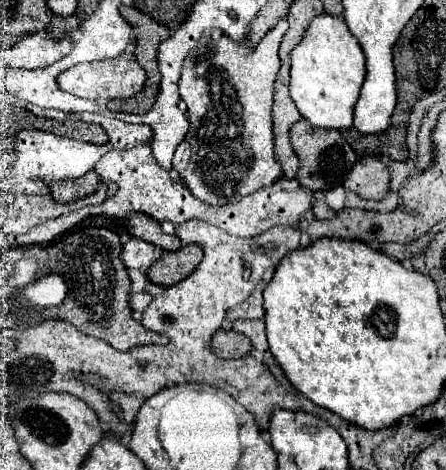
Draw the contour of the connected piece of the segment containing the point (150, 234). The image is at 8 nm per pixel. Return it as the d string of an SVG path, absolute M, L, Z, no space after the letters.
M130 214L128 220L126 220L126 228L132 236L142 238L142 240L154 244L154 246L160 246L162 250L176 250L176 248L182 246L178 236L164 234L160 224L146 214Z

